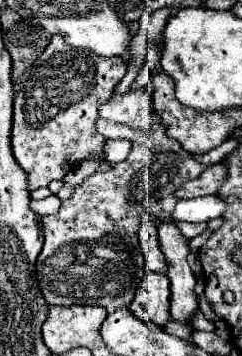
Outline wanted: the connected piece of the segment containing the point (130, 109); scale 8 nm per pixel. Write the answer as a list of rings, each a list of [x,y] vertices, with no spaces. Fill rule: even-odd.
[[[145,86],[139,90],[127,90],[125,94],[115,94],[99,106],[99,116],[147,130],[151,124],[151,92],[153,88]]]

